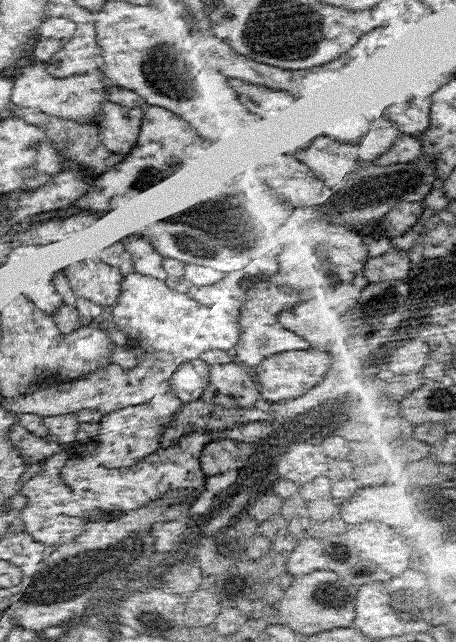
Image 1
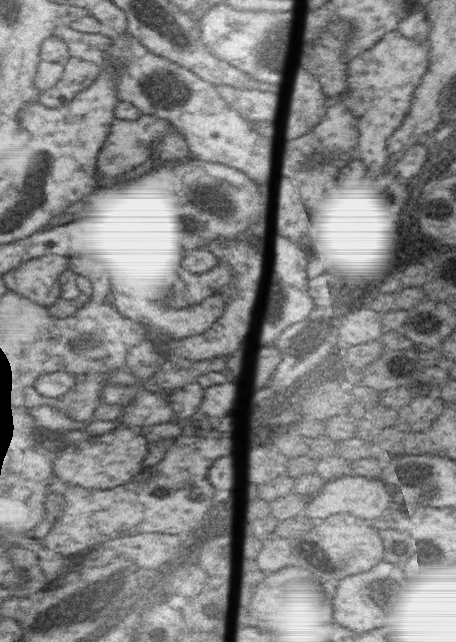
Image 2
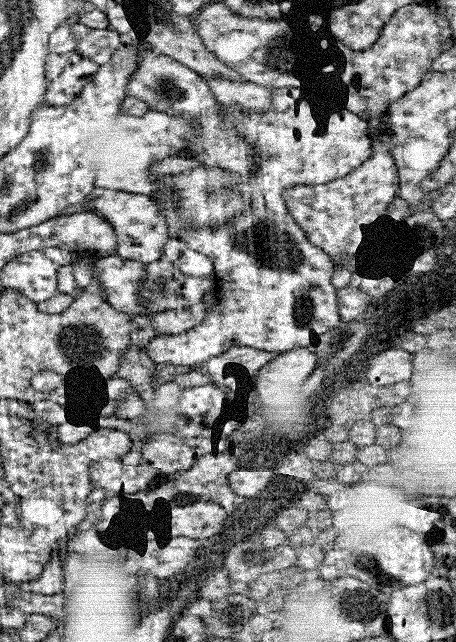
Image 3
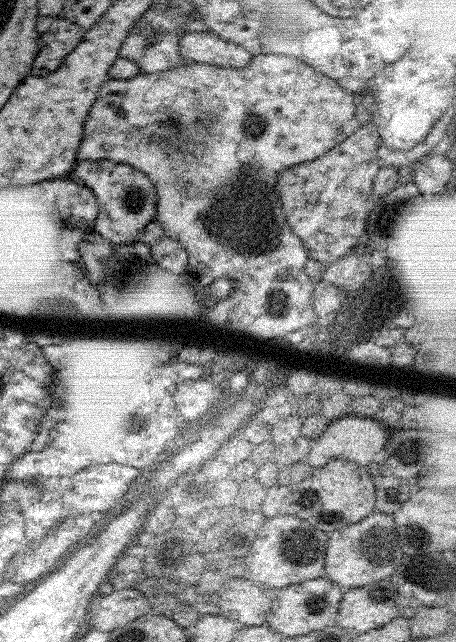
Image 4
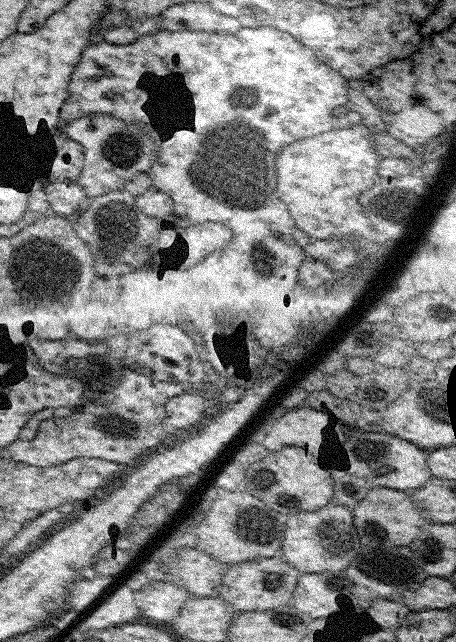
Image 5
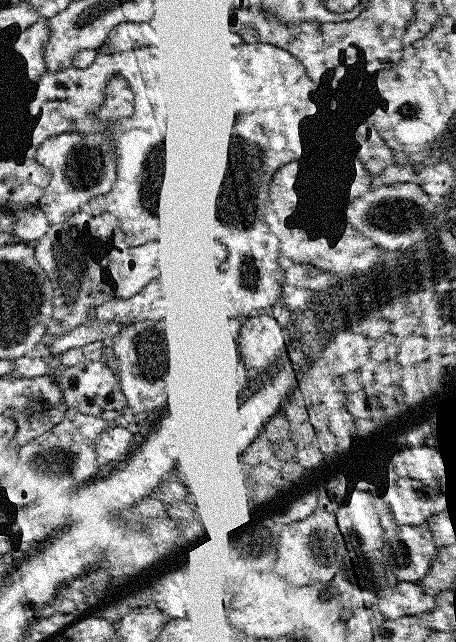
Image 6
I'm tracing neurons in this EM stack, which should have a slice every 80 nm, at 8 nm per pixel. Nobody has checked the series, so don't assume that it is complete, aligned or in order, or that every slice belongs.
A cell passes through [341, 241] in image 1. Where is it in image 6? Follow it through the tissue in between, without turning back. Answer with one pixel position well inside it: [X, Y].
[254, 109]

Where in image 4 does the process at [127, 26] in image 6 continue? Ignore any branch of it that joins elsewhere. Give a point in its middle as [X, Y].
[208, 49]

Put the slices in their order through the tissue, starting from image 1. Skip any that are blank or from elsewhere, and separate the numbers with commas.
1, 2, 3, 4, 5, 6

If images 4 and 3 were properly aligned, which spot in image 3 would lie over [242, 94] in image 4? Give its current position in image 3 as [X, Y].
[258, 125]

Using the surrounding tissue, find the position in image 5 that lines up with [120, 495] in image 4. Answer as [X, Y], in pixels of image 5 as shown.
[103, 488]

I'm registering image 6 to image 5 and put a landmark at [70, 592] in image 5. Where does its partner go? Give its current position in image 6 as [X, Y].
[27, 632]

